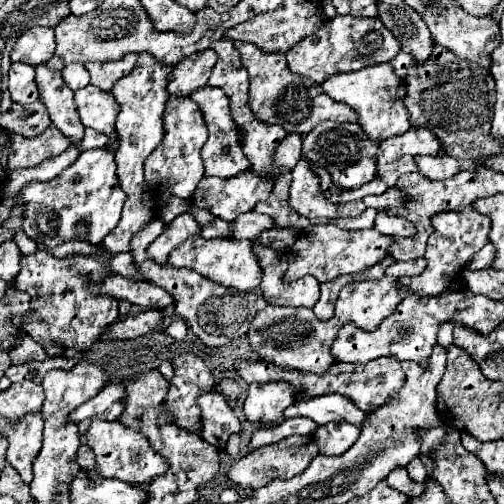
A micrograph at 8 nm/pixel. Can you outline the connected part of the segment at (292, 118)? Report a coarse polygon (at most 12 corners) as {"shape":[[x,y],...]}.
{"shape":[[234,43],[250,107],[286,133],[358,113],[288,71],[284,53]]}

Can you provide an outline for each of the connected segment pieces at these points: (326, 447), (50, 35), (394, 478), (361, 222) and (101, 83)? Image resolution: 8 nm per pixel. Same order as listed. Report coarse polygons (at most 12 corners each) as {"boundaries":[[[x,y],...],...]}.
{"boundaries":[[[342,423],[320,425],[314,441],[320,455],[336,457],[356,443],[360,429]],[[32,27],[10,53],[12,63],[42,65],[52,57],[54,31]],[[404,467],[392,469],[386,477],[390,487],[406,497],[424,491],[424,483],[414,483]],[[366,209],[358,217],[318,219],[342,229],[370,229],[376,209]],[[136,55],[114,63],[86,63],[90,83],[110,93],[132,71]]]}

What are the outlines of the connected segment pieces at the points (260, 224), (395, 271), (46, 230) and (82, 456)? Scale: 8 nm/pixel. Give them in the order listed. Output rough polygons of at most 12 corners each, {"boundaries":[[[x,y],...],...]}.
{"boundaries":[[[256,211],[238,215],[234,221],[216,219],[202,229],[204,239],[234,237],[256,239],[272,229],[268,215]],[[426,259],[394,261],[386,275],[416,277],[424,271]],[[84,151],[52,181],[28,183],[24,233],[54,247],[86,217],[100,245],[126,193],[114,155]],[[88,445],[78,449],[78,465],[96,469],[94,453]]]}

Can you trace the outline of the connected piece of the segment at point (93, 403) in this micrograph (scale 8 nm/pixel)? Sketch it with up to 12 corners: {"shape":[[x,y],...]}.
{"shape":[[106,385],[76,411],[70,421],[100,417],[114,421],[122,413],[124,387]]}

